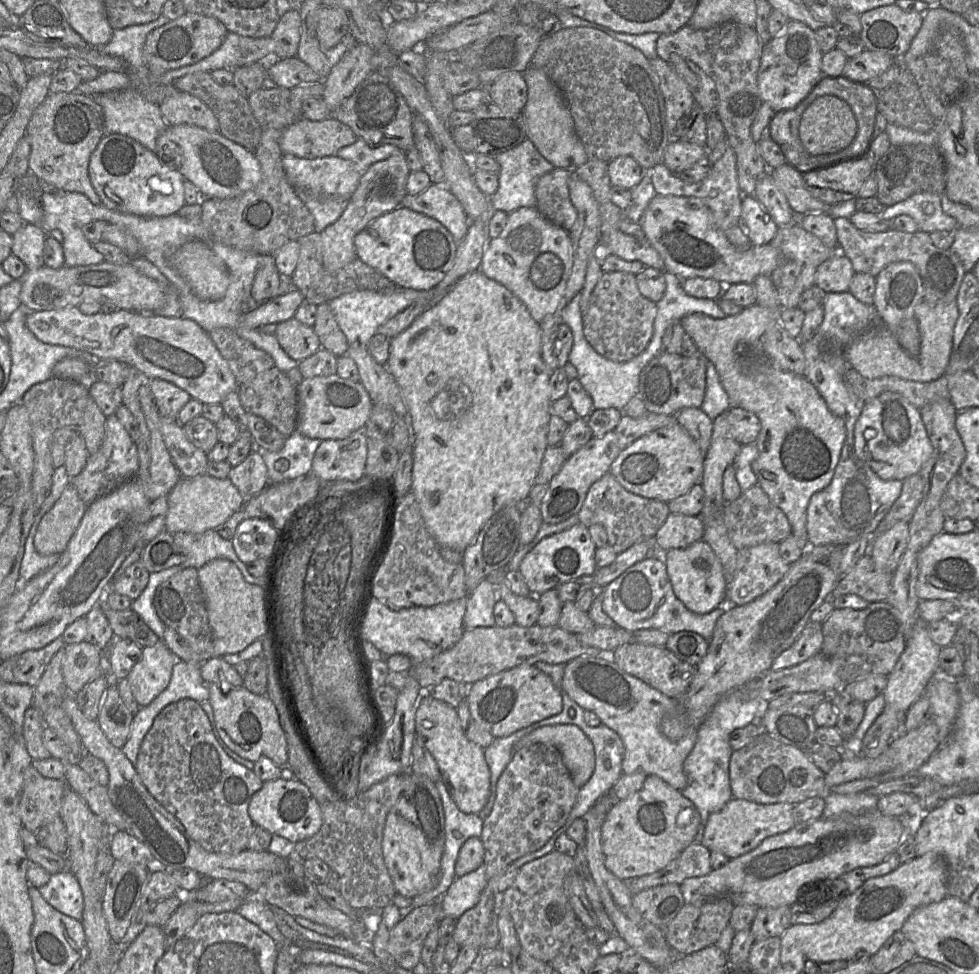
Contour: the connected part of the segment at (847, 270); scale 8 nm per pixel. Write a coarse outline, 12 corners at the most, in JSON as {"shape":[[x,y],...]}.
{"shape":[[835,252],[818,267],[814,284],[825,293],[849,291],[851,261]]}

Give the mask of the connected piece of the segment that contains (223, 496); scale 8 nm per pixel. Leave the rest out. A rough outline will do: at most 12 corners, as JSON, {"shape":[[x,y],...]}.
{"shape":[[181,477],[165,529],[216,529],[246,499],[228,477]]}

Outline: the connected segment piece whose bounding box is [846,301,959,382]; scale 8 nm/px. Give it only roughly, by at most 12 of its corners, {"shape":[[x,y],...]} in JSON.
{"shape":[[956,301],[914,310],[920,353],[909,355],[881,320],[849,346],[850,368],[868,379],[916,382],[949,363]]}

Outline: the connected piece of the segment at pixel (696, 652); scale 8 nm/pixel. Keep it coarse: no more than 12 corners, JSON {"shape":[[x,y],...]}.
{"shape":[[695,632],[670,635],[665,647],[696,666],[709,641]]}

